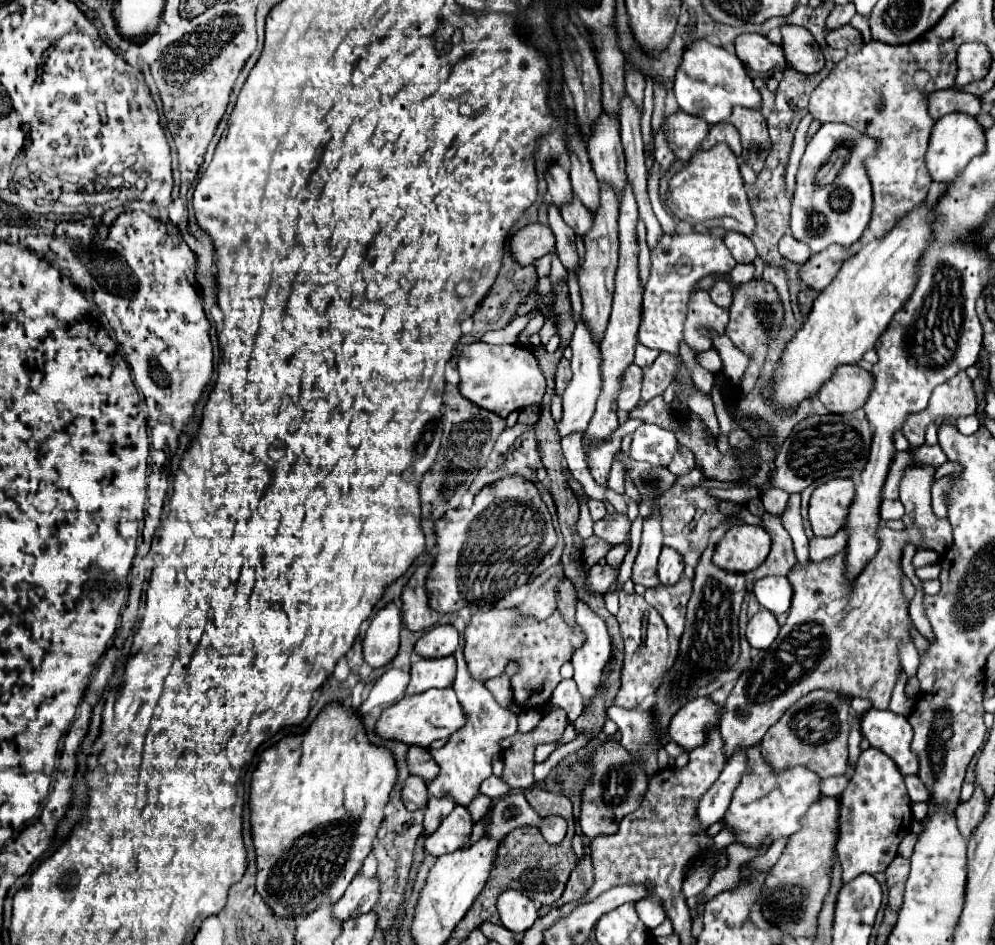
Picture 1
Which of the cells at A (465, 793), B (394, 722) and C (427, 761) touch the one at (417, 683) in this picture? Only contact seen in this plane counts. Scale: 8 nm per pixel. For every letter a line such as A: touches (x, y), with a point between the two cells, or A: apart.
A: touches (455, 670)
B: touches (428, 689)
C: apart

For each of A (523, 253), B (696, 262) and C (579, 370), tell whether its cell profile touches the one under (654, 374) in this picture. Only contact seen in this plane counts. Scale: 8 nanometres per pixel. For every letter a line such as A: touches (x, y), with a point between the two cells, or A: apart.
A: apart
B: touches (669, 352)
C: apart

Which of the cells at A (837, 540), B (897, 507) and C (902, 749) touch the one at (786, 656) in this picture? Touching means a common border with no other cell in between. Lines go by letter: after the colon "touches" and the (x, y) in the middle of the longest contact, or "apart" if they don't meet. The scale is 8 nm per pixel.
A: touches (826, 557)
B: touches (904, 508)
C: touches (879, 708)

